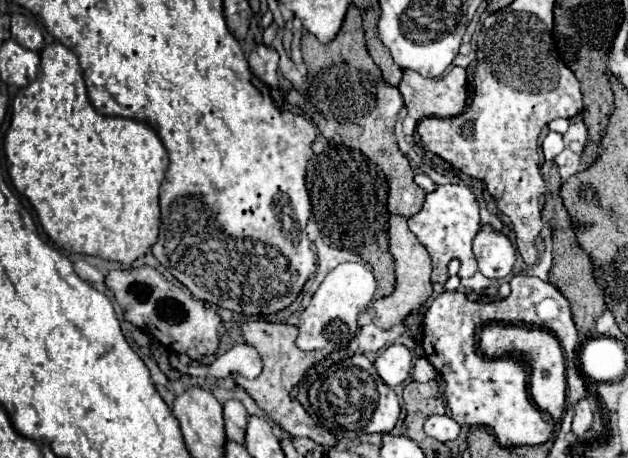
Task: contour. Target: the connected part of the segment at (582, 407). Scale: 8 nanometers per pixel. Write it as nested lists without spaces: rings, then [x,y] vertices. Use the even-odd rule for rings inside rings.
[[[580,399],[574,407],[574,419],[572,419],[572,431],[576,435],[582,435],[592,427],[592,409],[588,399]]]

